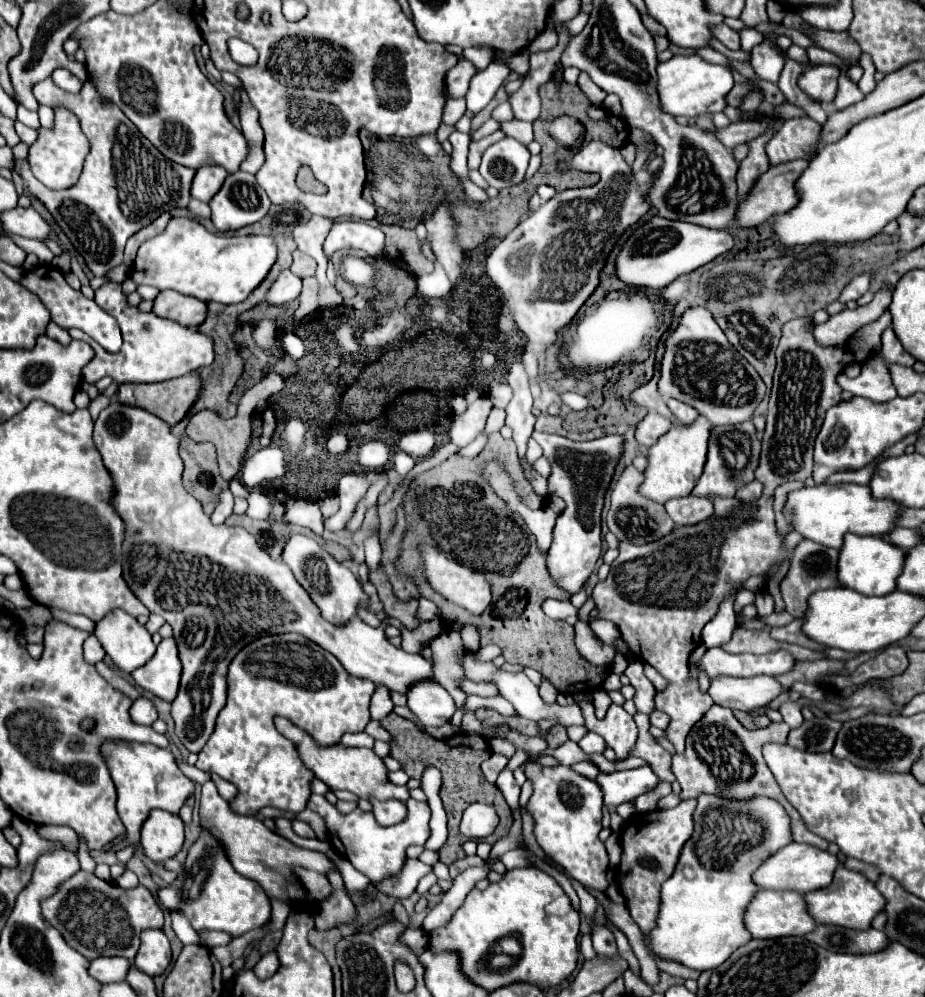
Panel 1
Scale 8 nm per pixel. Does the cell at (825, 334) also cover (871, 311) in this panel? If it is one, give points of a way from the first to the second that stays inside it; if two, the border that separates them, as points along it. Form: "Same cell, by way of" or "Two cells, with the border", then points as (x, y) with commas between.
Same cell, by way of (848, 329)

